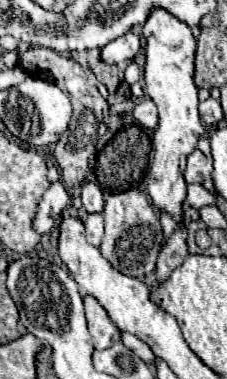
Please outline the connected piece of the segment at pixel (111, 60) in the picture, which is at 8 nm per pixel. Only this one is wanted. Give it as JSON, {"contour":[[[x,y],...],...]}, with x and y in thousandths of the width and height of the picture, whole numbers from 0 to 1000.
{"contour":[[[559,84],[551,95],[445,127],[445,164],[454,169],[559,169],[586,158],[586,148],[612,132],[621,132],[621,95]]]}

